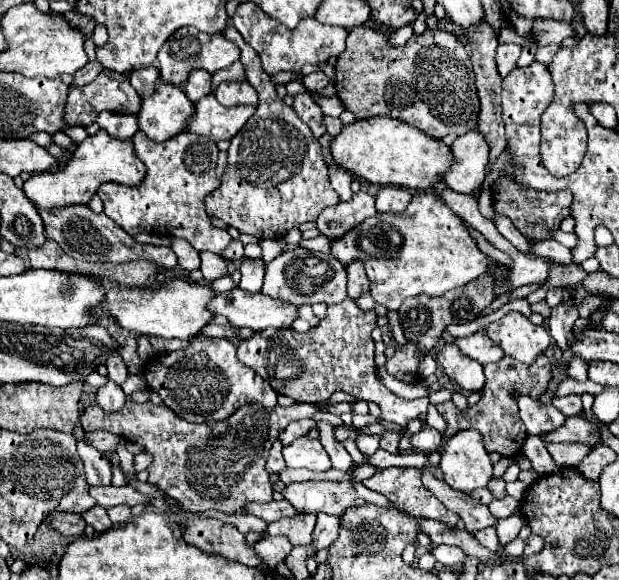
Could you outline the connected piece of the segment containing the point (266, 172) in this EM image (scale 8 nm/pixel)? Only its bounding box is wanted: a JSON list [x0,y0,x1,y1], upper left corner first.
[205,23,339,239]

